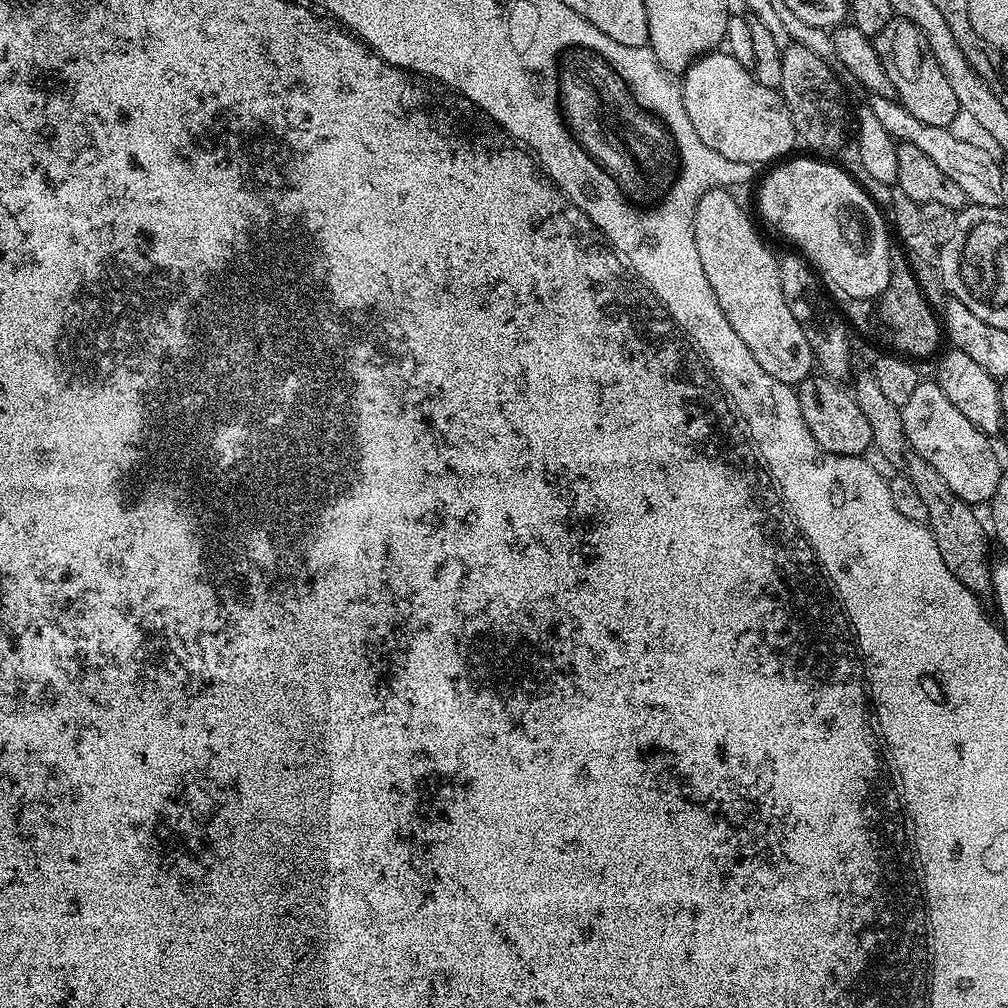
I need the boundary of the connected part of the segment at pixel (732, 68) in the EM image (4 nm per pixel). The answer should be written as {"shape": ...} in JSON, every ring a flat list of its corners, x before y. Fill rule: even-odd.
{"shape":[[713,50,692,61,683,73,682,91,686,114,698,138,702,138,710,150,722,154,722,158,753,166,771,165,783,161,791,153,788,151,798,144,783,96,777,89,759,84,751,71,727,51]]}

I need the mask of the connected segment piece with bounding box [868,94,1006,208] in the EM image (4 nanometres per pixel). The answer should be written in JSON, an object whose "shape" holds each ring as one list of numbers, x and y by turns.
{"shape":[[870,94,868,106,880,121,884,130,897,142,916,145,938,170,949,175,951,179,966,194,969,203,999,208,1002,206,1002,178,1005,169,997,161,997,155,983,150,975,145,961,142,952,136,949,128,929,126,915,118,898,100,884,98,881,95]]}

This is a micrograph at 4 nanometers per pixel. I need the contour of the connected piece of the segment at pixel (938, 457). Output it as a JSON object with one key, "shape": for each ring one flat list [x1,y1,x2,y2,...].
{"shape":[[922,382,900,413,910,446,914,446,914,450,918,450,918,454,922,454,922,458,926,458,926,462,930,462,930,466,942,474,946,486,950,486,950,490,954,490,954,494,958,494,958,498,967,504,987,505,994,490,998,490,998,478,1002,471,990,437,978,430,970,418,964,417,935,382]]}

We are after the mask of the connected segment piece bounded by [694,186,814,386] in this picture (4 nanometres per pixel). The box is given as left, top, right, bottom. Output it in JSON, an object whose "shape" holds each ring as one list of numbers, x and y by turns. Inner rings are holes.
{"shape":[[727,187,710,188,702,194,694,214,694,242,698,242,698,255,702,257,702,270,706,270,706,278,714,290,714,298,718,298,718,306,722,306,722,314,726,314,726,322,734,326,734,334,746,342,746,350,754,354,758,366,770,374,770,378,778,378,778,382,801,384,807,376,813,375,814,361,812,347,806,342,806,334,802,334,802,326,790,314,790,306,786,306,786,294,782,294,780,281,780,265,777,257,772,257,764,240,752,229,752,220,740,209,740,204,728,193]]}

